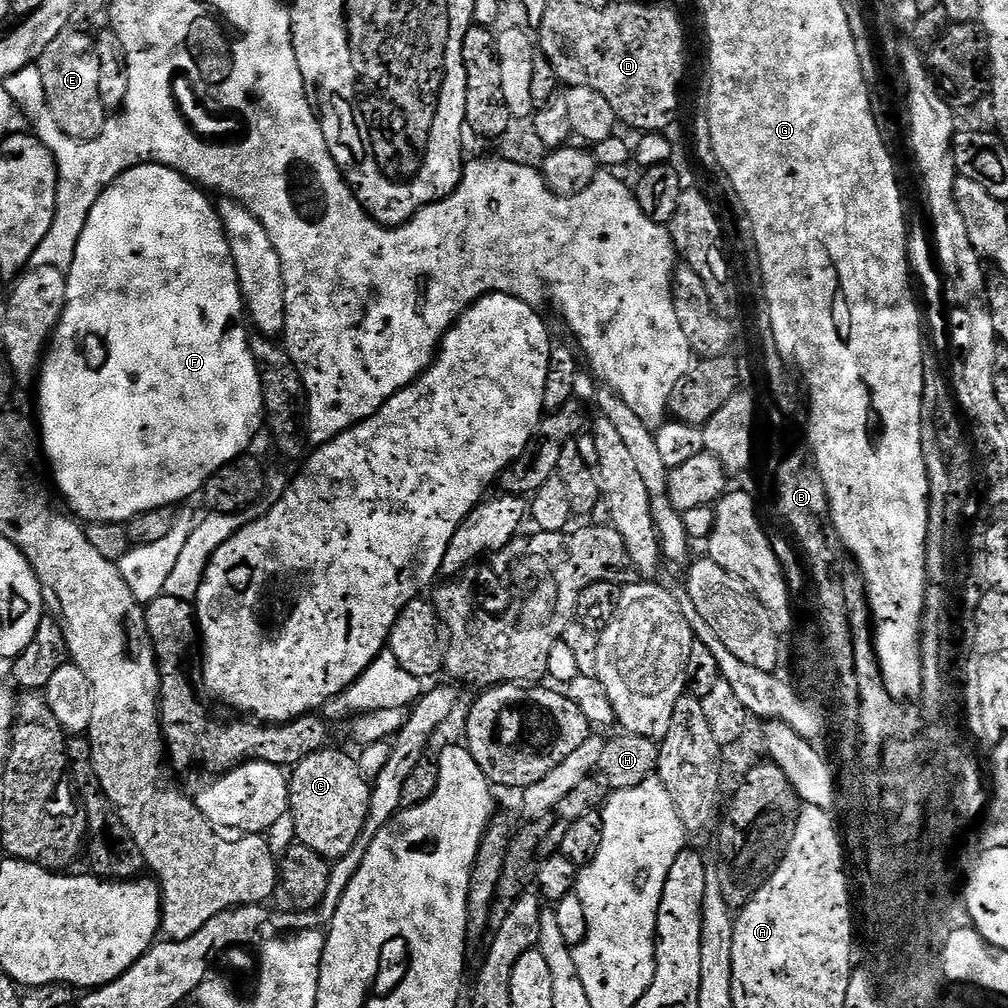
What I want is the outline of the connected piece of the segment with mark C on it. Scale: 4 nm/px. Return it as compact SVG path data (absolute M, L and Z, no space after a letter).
M335 746L310 754L291 769L288 782L288 811L294 818L296 840L329 862L340 860L366 826L371 793L371 783L363 776L355 755L347 756Z

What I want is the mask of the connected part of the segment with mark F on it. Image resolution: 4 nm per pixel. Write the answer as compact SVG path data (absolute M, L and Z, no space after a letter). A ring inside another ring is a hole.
M143 164L137 168L126 170L119 176L114 183L109 186L104 193L94 202L90 214L86 218L86 230L82 230L82 238L78 238L78 246L74 254L74 262L66 269L68 285L66 286L66 306L62 310L62 318L58 322L52 339L42 357L40 374L38 377L38 389L40 388L40 424L38 420L38 431L42 445L43 455L50 465L50 476L56 479L54 488L57 493L64 495L67 511L71 513L77 521L87 522L88 524L123 524L127 525L138 514L146 510L158 510L159 508L171 508L183 505L188 502L192 495L199 493L204 484L210 477L222 470L232 460L238 460L249 451L252 444L252 436L262 432L264 424L264 399L262 398L262 382L258 378L258 366L254 354L248 345L250 339L250 328L246 323L246 313L244 310L244 299L240 293L240 283L238 274L234 266L234 258L230 254L230 242L224 233L224 223L220 221L220 213L215 203L211 204L209 193L205 189L195 185L191 180L182 175L181 172L170 170L161 164Z

